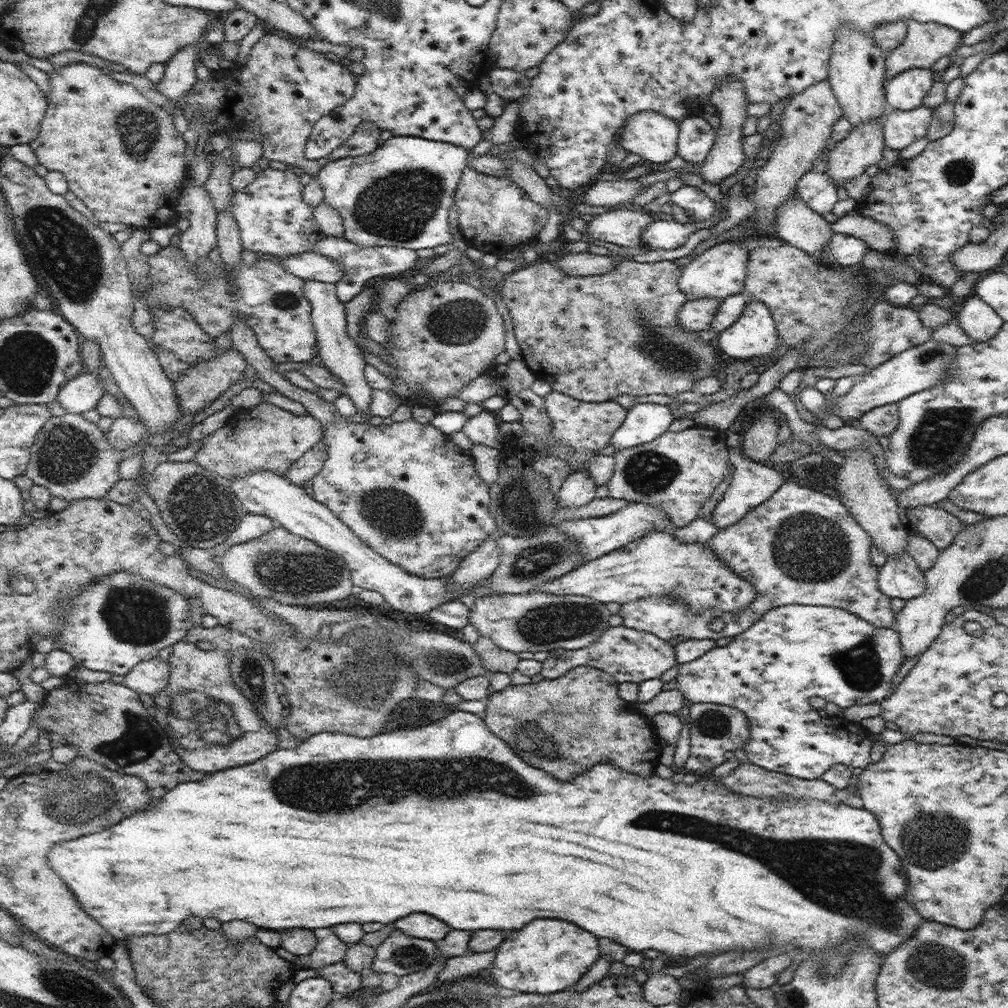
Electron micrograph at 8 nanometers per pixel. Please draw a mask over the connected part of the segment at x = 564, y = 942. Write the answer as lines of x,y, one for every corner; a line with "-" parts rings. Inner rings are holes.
535,918
531,920
527,926
523,926
521,930
513,930
503,944
497,948
497,958
493,960
493,968
491,968
491,978
493,982
507,994
557,994
557,992
565,992
569,988
573,988
579,978
585,974
585,970
589,970
589,966
593,966
593,962
597,958
597,938
591,936
587,930
571,924
571,922
563,922
563,920
553,920
553,918

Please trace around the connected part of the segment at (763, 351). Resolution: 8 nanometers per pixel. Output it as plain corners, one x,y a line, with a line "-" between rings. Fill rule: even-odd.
749,300
737,322
719,334
717,346
729,356
729,362
771,356
779,346
779,336
767,306
759,300

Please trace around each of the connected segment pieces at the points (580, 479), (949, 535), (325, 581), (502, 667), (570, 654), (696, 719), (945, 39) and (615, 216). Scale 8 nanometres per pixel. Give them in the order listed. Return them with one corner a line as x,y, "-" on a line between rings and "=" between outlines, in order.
577,470
571,472
557,494
559,506
571,506
571,508
581,508
587,506
591,500
595,500
595,482
589,476
587,470
=
915,506
899,510
899,520
903,522
903,528
907,528
907,532
921,534
939,552
951,546
953,538
963,530
963,524
957,516
933,506
=
273,526
259,538
233,544
225,556
213,558
221,566
227,580
247,588
253,596
273,598
275,602
289,606
327,608
327,604
333,600
345,600
353,588
351,572
341,556
279,526
=
481,636
475,644
473,644
473,652
477,652
477,656
481,656
481,664
483,670
489,674
501,672
501,674
513,674
517,670
519,664
519,656
507,650
501,650
493,640
489,640
487,636
=
621,624
621,626
613,626
613,628
609,626
587,648
549,652
541,664
541,676
543,676
543,680
555,680
555,678
561,678
563,674
567,674
569,670
575,670
575,668
595,668
595,670
603,670
605,674
611,674
615,684
633,682
639,686
645,680
661,678
675,664
677,664
675,652
673,652
673,646
667,644
667,640
661,640
655,634
633,630
633,628
627,628
=
689,704
689,758
683,766
683,772
703,774
711,772
715,766
725,762
725,752
743,750
745,742
749,740
749,726
747,718
733,706
721,706
721,704
=
907,20
907,36
905,40
893,50
887,54
885,58
885,82
889,82
893,76
905,72
905,70
911,70
911,68
925,68
925,70
931,70
933,64
947,56
947,54
953,54
955,48
959,48
961,44
961,38
963,34
959,30
953,30
949,26
941,26
937,22
929,22
929,24
923,24
923,22
917,22
917,20
=
613,208
609,212
603,212
599,216
593,216
593,220
587,224
587,230
583,236
583,242
599,240
599,242
609,242
619,248
637,248
643,246
641,238
651,224
653,218
649,218
643,212
627,210
627,208

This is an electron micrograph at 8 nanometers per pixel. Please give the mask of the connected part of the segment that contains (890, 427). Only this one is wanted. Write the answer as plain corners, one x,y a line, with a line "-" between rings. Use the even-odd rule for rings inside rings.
891,402
881,408
873,408
867,414
863,414
857,420
857,426
865,428
869,434
875,434
877,438
881,436
891,436
895,428
899,426
899,404

